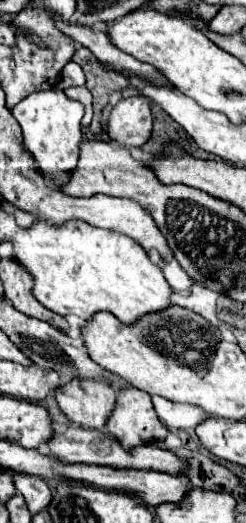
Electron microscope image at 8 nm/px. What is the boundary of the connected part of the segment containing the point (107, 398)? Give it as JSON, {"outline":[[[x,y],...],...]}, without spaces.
{"outline":[[[69,381],[55,397],[61,411],[79,427],[103,429],[115,407],[115,389],[109,381]]]}

